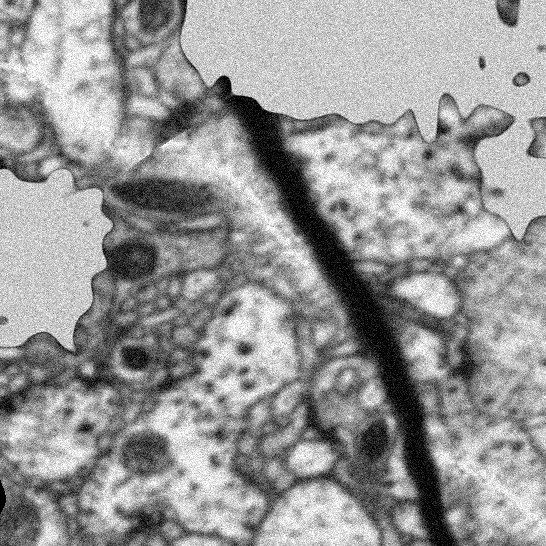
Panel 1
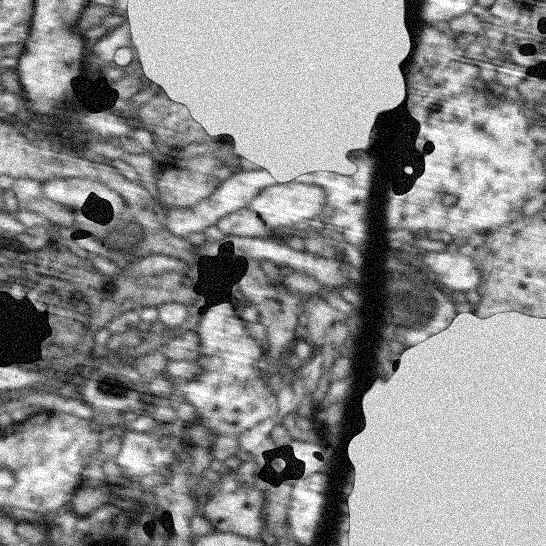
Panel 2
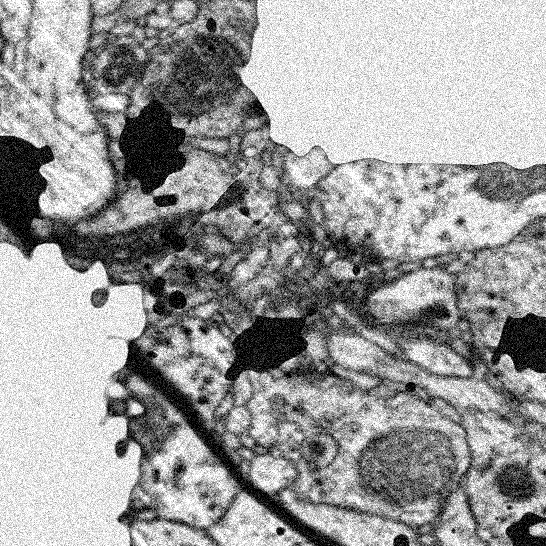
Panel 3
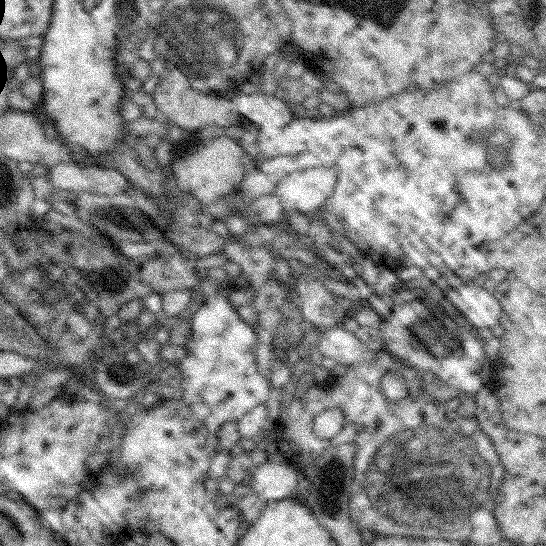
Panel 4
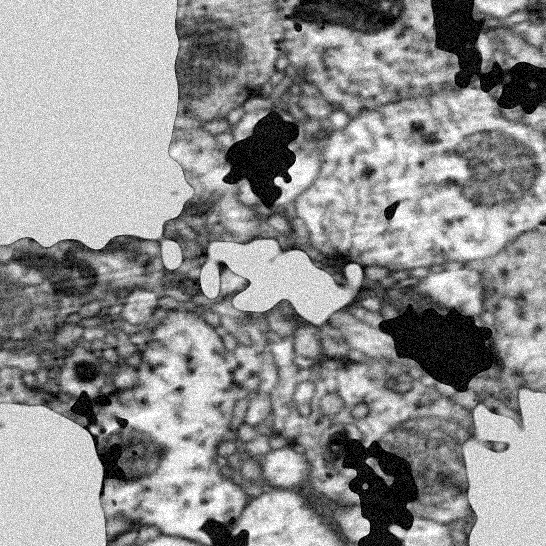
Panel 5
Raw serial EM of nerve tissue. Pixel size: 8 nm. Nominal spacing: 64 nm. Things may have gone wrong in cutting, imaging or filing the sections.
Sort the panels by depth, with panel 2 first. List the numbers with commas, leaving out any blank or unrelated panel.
2, 4, 1, 5, 3

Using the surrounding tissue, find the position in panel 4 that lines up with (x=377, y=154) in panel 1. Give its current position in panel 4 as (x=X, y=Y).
(x=381, y=145)

